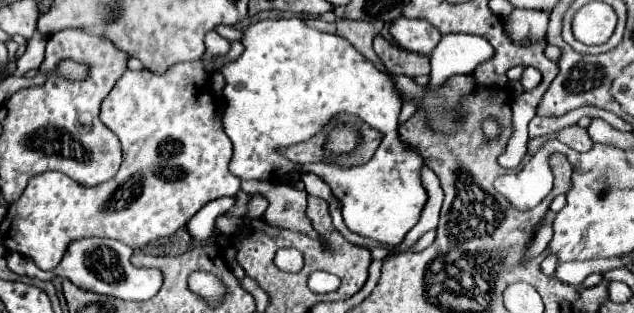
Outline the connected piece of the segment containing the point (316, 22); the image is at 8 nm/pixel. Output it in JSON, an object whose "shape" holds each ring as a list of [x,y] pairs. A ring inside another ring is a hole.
{"shape":[[[307,19],[305,21],[309,27],[317,27],[325,33],[335,33],[335,35],[341,35],[345,37],[361,55],[365,55],[379,71],[383,73],[389,73],[387,69],[383,69],[383,63],[381,59],[377,57],[377,53],[373,51],[373,37],[381,33],[383,29],[383,21],[349,21],[349,19],[337,19],[333,23],[325,23],[321,19]]]}

